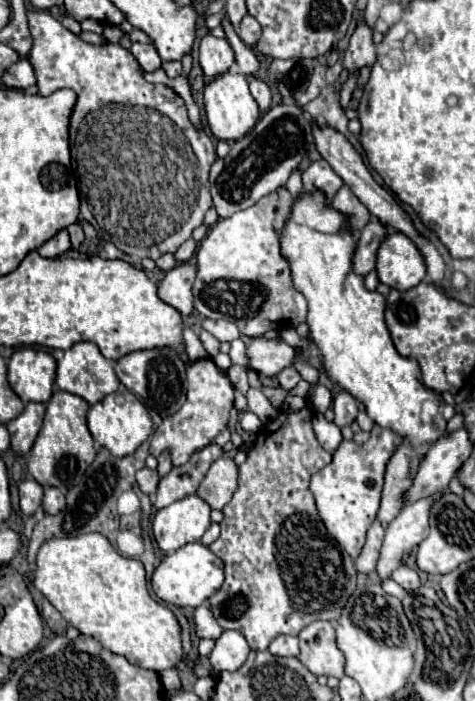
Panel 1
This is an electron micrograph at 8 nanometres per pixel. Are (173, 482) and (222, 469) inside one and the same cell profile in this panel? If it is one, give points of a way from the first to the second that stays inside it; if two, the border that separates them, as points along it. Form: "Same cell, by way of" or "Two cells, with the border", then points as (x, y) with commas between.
Two cells, with the border (196, 494), (198, 487), (202, 482), (202, 479), (204, 479), (206, 473), (208, 472), (208, 469), (210, 468), (210, 465), (222, 456)

